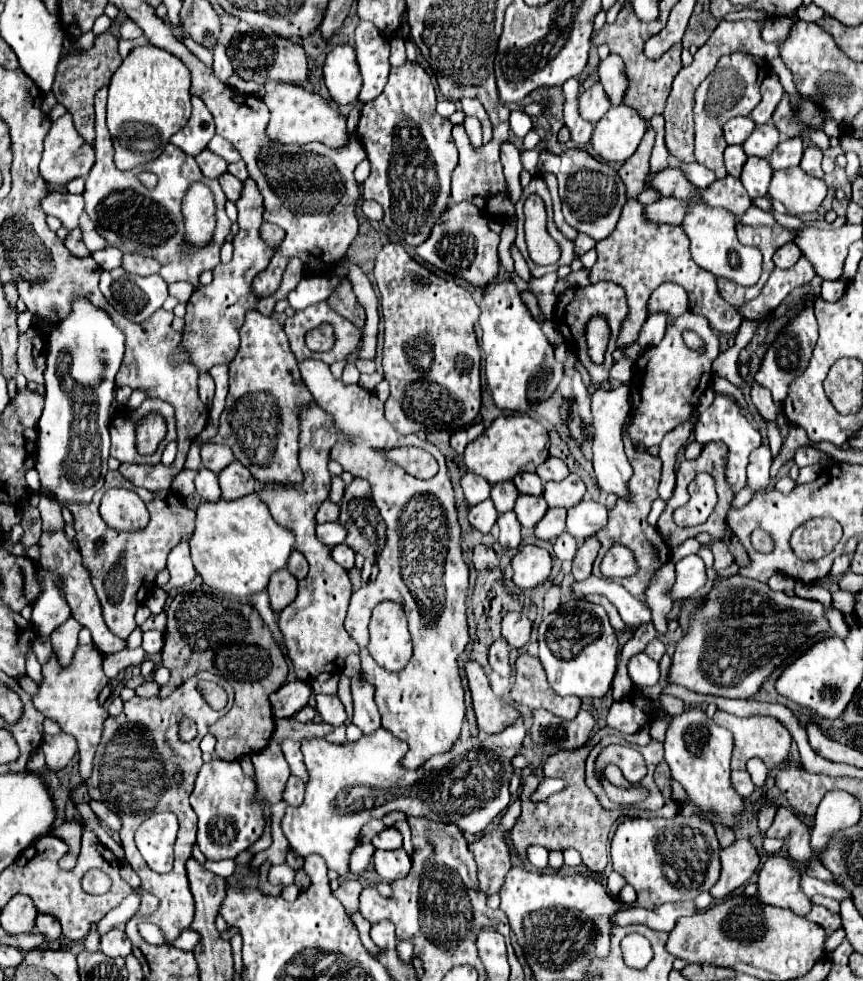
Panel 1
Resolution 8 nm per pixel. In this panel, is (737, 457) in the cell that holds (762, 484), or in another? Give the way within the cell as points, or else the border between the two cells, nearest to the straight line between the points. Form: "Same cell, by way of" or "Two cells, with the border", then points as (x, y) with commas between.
Two cells, with the border (746, 486), (746, 468), (748, 465), (748, 458), (750, 457), (750, 454), (755, 449), (757, 449), (757, 447), (760, 447), (762, 444), (764, 444)

